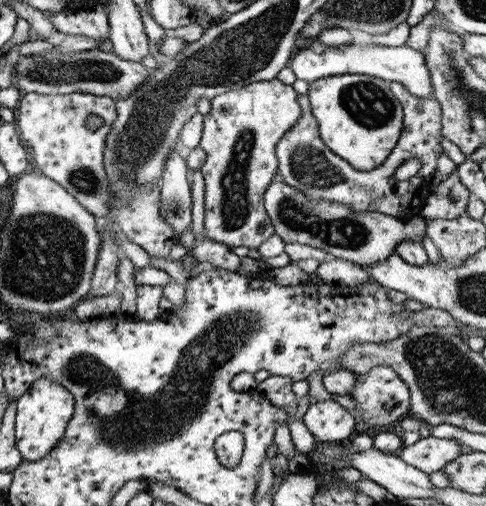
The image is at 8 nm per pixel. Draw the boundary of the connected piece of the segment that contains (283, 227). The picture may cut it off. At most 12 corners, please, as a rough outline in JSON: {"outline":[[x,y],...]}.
{"outline":[[278,173],[263,207],[274,234],[361,268],[402,240],[420,215],[398,220],[310,201]]}

